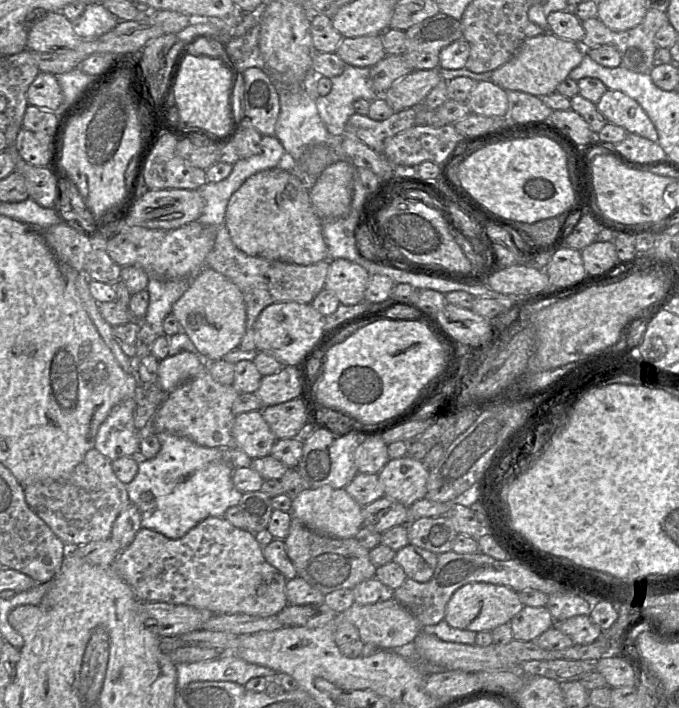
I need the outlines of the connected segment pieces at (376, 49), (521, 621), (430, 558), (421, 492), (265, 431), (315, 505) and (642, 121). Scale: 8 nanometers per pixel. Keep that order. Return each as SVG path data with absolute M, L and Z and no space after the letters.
M381 35L342 38L335 54L345 64L371 68L386 57Z
M524 606L509 624L513 632L513 639L528 642L536 640L556 622L546 606Z
M408 544L396 552L394 561L403 568L408 578L423 583L433 576L438 563L438 555Z
M409 456L390 459L378 473L386 497L407 507L426 497L430 470Z
M261 410L236 415L232 436L234 447L239 448L252 459L269 456L277 440L263 418Z
M322 486L307 489L292 499L290 514L313 532L338 539L353 538L363 527L363 507L345 490Z
M607 89L596 103L608 123L624 128L653 142L658 142L657 130L639 103L619 90Z

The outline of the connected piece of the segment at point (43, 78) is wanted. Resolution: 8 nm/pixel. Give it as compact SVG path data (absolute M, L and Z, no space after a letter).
M40 72L28 87L26 97L29 105L45 110L56 110L63 101L61 87L56 76Z

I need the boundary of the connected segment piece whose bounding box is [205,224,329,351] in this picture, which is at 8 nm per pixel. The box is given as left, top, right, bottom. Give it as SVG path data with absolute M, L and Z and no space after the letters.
M223 224L218 228L213 249L205 259L205 267L222 274L240 289L246 306L246 330L238 349L252 351L256 350L254 324L262 310L278 302L311 304L324 288L329 260L309 266L300 266L248 256L233 244L228 229Z

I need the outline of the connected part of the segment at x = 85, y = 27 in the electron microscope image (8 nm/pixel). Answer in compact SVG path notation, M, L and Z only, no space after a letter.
M93 3L87 4L82 15L70 22L79 37L93 39L113 29L119 19L101 3Z

